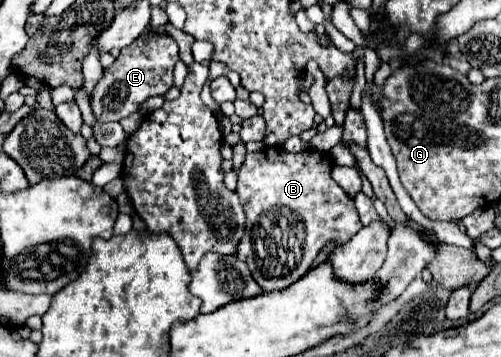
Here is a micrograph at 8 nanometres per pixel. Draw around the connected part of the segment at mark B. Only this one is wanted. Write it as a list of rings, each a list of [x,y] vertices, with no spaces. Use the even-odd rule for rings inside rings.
[[[263,147],[257,153],[247,153],[247,159],[239,171],[239,181],[235,193],[245,209],[245,237],[237,247],[237,257],[249,265],[253,279],[263,291],[285,289],[303,277],[325,241],[347,243],[363,225],[355,211],[353,199],[333,181],[331,177],[333,157],[317,149],[303,149],[299,153],[287,153],[283,147]]]

